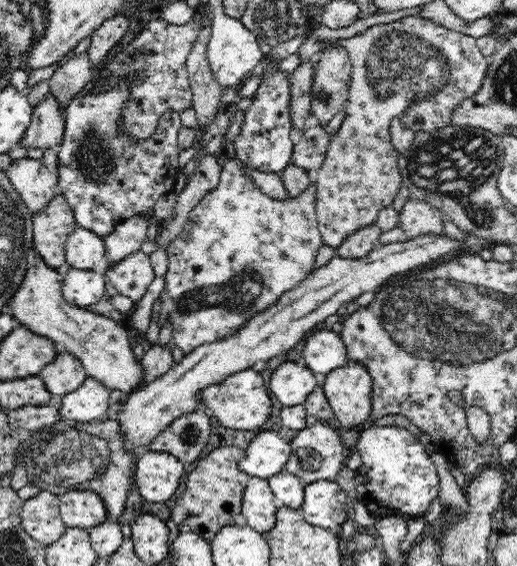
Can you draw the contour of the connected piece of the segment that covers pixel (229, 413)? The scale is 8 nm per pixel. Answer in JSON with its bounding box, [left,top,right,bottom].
[200,370,272,430]

